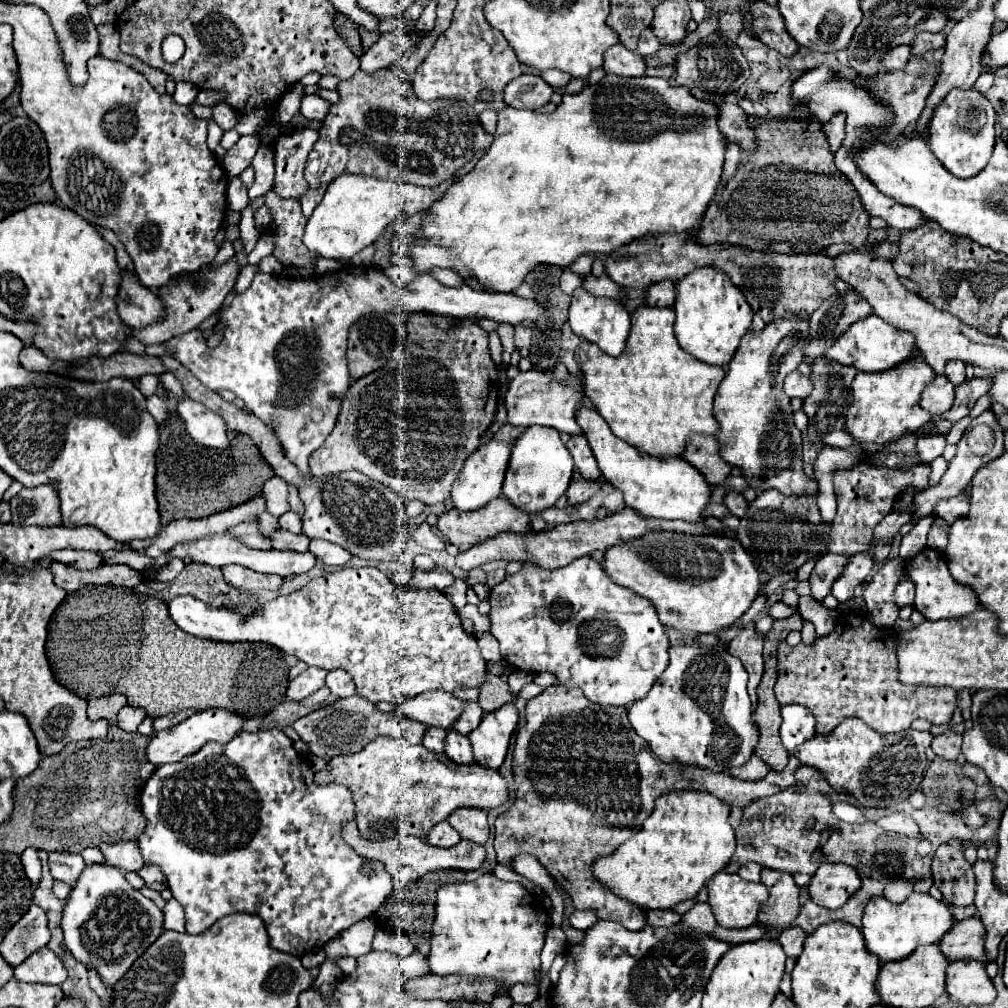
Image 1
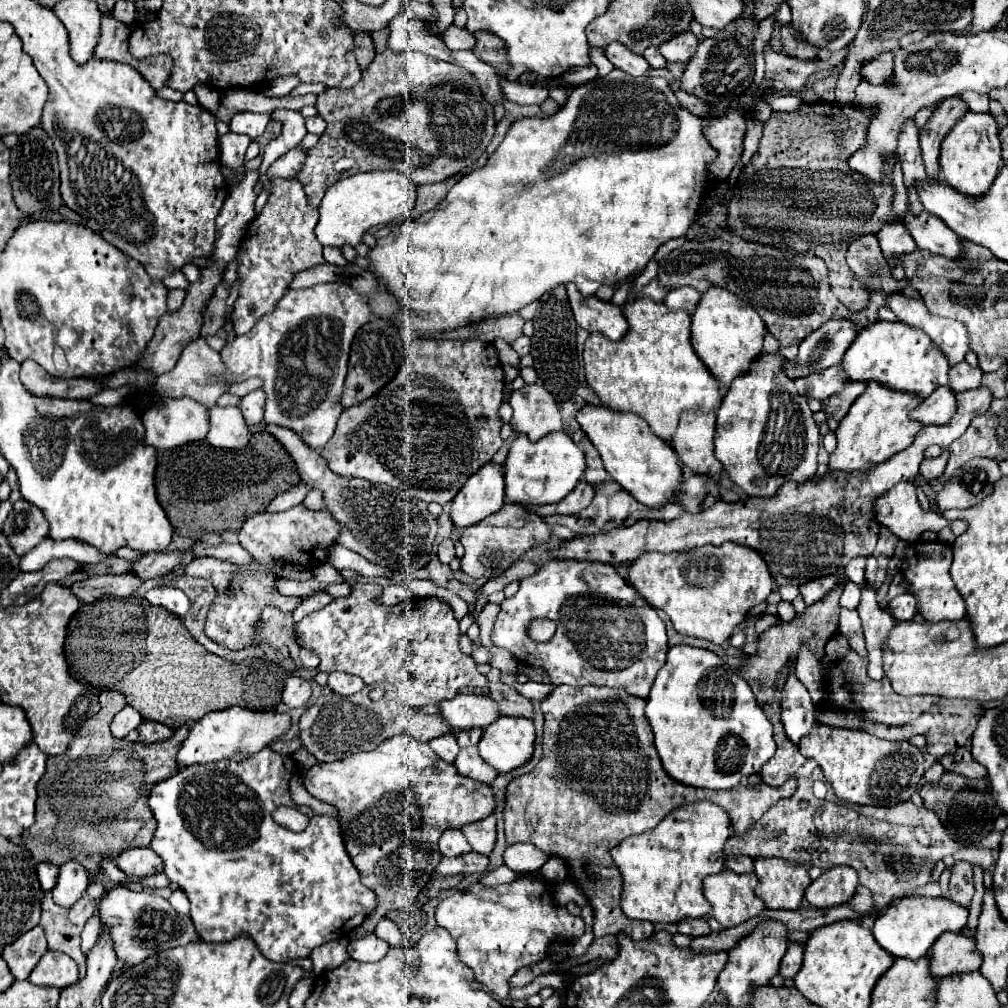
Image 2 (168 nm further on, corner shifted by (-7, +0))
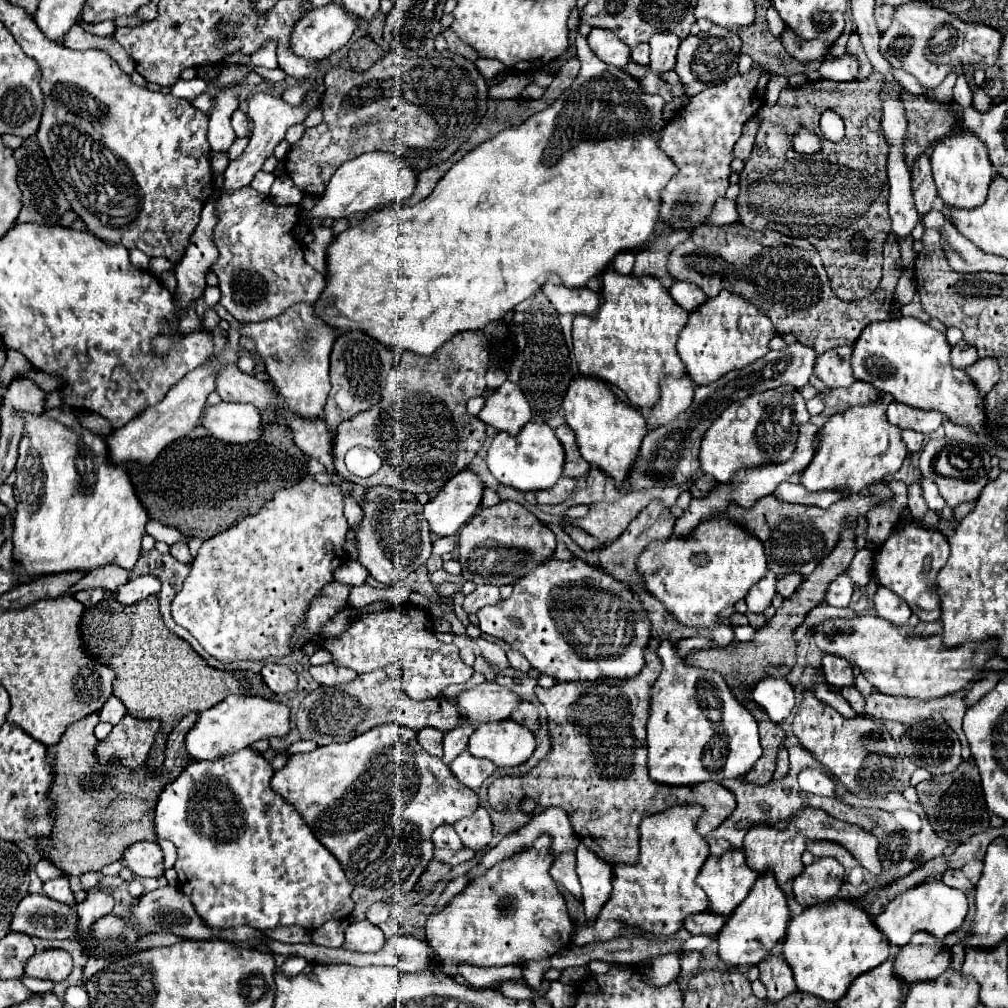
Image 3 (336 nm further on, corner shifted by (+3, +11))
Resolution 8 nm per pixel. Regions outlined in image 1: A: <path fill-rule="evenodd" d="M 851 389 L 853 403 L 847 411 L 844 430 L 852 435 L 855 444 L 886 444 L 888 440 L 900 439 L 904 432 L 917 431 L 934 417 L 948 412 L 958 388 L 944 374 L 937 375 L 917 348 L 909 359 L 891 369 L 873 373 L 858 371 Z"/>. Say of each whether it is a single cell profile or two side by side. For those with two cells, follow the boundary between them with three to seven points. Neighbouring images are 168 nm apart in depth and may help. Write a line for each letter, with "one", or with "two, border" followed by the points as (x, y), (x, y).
A: two, border (938, 375), (922, 392), (918, 401), (922, 407), (934, 416)

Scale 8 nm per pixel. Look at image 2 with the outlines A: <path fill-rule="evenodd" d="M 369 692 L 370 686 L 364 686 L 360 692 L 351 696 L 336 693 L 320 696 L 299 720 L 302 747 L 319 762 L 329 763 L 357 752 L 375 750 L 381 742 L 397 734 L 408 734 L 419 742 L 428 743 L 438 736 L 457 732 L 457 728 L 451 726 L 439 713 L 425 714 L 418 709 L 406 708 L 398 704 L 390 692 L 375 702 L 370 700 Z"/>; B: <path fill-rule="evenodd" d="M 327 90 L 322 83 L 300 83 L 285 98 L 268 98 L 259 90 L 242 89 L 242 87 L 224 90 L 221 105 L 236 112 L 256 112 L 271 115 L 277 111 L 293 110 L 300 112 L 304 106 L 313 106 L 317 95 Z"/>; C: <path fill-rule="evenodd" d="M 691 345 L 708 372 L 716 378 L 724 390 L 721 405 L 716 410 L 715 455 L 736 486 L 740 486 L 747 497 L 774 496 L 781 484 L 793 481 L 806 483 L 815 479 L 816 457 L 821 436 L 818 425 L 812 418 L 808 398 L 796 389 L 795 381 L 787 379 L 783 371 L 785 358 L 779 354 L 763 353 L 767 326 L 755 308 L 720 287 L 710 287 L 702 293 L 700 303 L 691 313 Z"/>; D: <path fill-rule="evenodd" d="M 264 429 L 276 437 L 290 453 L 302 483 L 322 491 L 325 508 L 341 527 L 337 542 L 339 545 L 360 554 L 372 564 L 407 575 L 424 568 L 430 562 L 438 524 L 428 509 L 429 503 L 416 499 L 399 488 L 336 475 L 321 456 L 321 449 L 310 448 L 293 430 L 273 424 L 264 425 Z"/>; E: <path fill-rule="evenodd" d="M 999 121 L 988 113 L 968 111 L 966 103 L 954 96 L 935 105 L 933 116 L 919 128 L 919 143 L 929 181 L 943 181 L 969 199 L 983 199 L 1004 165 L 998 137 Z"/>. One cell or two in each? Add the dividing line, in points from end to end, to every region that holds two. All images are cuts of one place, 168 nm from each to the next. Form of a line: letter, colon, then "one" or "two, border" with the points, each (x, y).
A: one
B: two, border (289, 95), (295, 96), (306, 93), (314, 93), (316, 95)
C: two, border (763, 353), (747, 371), (738, 375), (724, 390)
D: one
E: two, border (967, 111), (941, 141), (938, 166), (942, 179)

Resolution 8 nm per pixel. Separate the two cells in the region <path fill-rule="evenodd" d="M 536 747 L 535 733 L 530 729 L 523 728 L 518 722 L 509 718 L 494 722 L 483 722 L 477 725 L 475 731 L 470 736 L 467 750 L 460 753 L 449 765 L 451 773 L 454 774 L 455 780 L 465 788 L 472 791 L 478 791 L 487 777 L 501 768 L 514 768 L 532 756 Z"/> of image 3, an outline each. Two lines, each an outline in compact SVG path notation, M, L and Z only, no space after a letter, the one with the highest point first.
M509 718L477 725L467 750L474 757L492 761L499 770L525 763L535 747L535 733Z
M468 750L460 753L460 756L450 763L449 769L459 784L476 792L487 777L498 771L492 761L474 757Z

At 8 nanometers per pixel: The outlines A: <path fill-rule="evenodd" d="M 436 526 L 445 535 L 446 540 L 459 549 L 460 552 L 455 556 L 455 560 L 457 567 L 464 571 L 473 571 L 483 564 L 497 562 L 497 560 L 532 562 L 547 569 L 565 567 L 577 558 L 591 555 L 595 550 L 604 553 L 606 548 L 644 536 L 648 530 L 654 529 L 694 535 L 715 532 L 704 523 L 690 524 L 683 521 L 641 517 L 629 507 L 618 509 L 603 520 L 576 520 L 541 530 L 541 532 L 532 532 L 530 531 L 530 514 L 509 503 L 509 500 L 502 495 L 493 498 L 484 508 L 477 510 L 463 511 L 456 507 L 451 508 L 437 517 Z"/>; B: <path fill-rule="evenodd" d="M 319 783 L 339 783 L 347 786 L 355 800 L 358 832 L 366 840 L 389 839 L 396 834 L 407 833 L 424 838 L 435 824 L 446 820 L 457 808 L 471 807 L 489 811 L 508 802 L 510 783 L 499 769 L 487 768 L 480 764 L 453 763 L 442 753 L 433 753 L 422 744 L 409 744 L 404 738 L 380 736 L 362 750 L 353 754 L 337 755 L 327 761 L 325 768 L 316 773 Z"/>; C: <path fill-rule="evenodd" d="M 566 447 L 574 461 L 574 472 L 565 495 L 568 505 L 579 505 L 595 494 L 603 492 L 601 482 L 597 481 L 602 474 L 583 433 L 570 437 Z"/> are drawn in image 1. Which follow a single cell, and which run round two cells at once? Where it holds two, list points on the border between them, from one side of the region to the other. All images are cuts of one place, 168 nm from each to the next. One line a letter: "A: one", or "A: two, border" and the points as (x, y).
A: two, border (529, 531), (501, 531), (460, 551)
B: one
C: two, border (574, 469), (586, 479), (596, 480)

